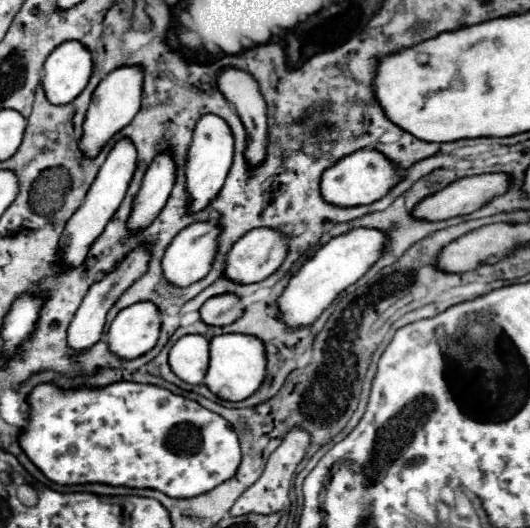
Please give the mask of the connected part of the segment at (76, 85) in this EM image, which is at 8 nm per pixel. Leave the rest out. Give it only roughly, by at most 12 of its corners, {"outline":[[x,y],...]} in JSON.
{"outline":[[65,41],[45,61],[51,103],[73,101],[89,83],[91,51]]}

